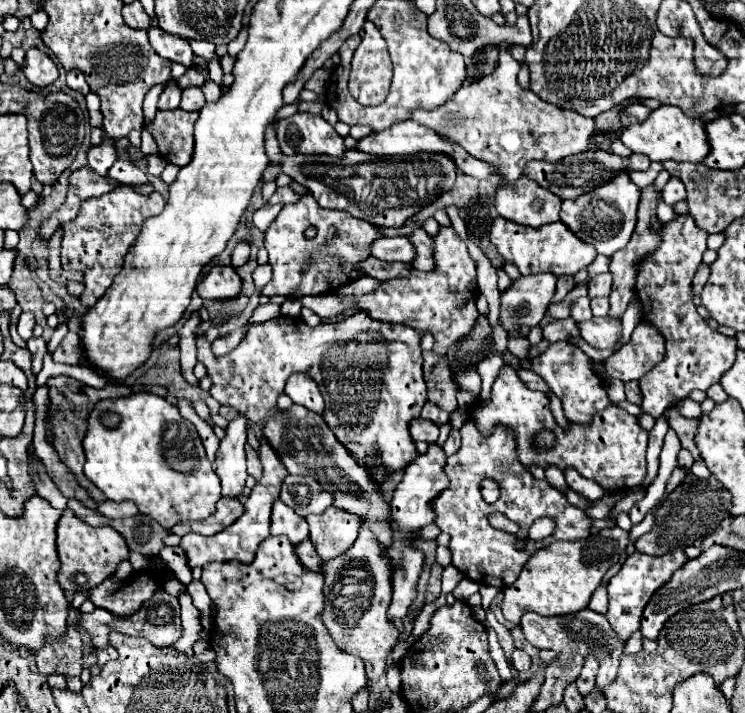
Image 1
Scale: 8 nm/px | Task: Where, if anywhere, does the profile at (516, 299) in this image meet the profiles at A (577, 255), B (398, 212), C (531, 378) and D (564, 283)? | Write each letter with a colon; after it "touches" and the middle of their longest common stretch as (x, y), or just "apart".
A: touches (540, 272)
B: apart
C: apart
D: touches (555, 289)

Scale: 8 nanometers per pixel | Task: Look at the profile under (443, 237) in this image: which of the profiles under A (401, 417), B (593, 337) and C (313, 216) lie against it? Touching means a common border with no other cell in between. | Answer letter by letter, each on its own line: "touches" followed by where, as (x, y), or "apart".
A: touches (390, 323)
B: apart
C: touches (309, 295)

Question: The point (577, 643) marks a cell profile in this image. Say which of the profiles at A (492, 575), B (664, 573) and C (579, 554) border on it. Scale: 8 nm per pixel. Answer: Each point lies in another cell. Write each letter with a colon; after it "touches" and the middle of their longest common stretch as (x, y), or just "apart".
A: apart
B: touches (613, 628)
C: touches (548, 617)

